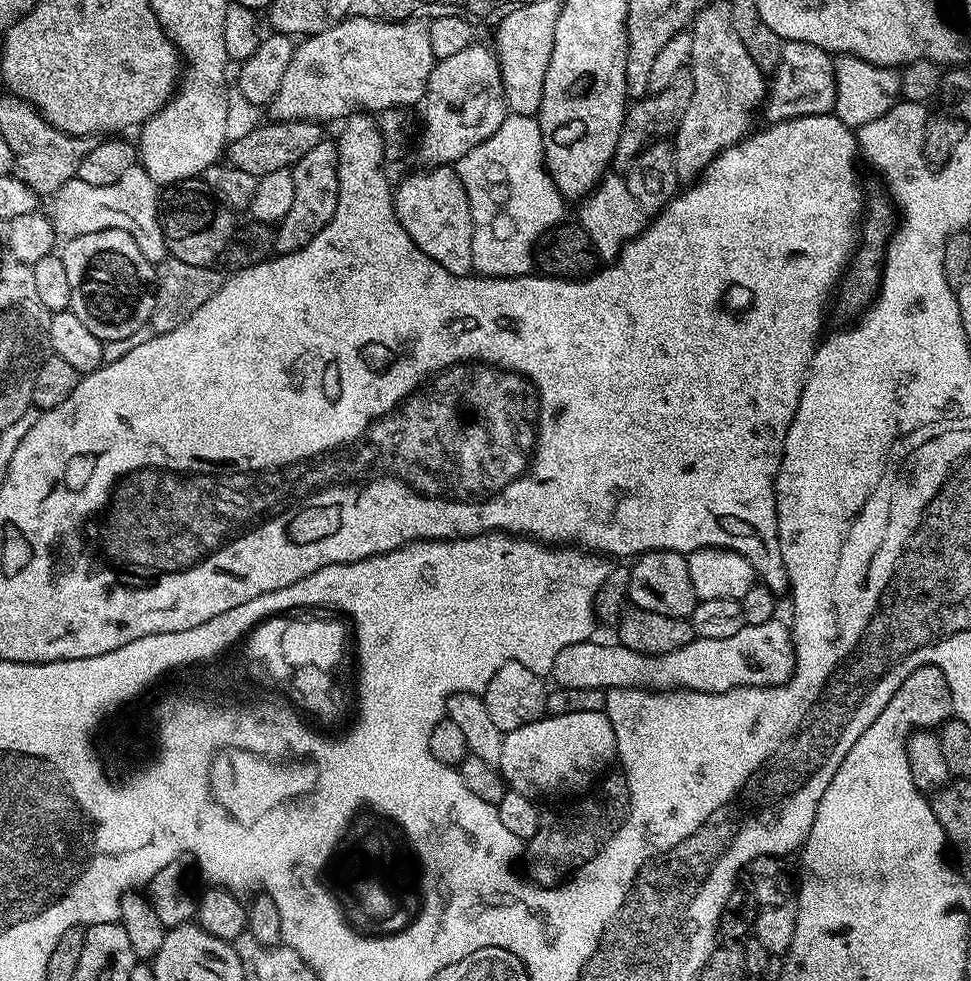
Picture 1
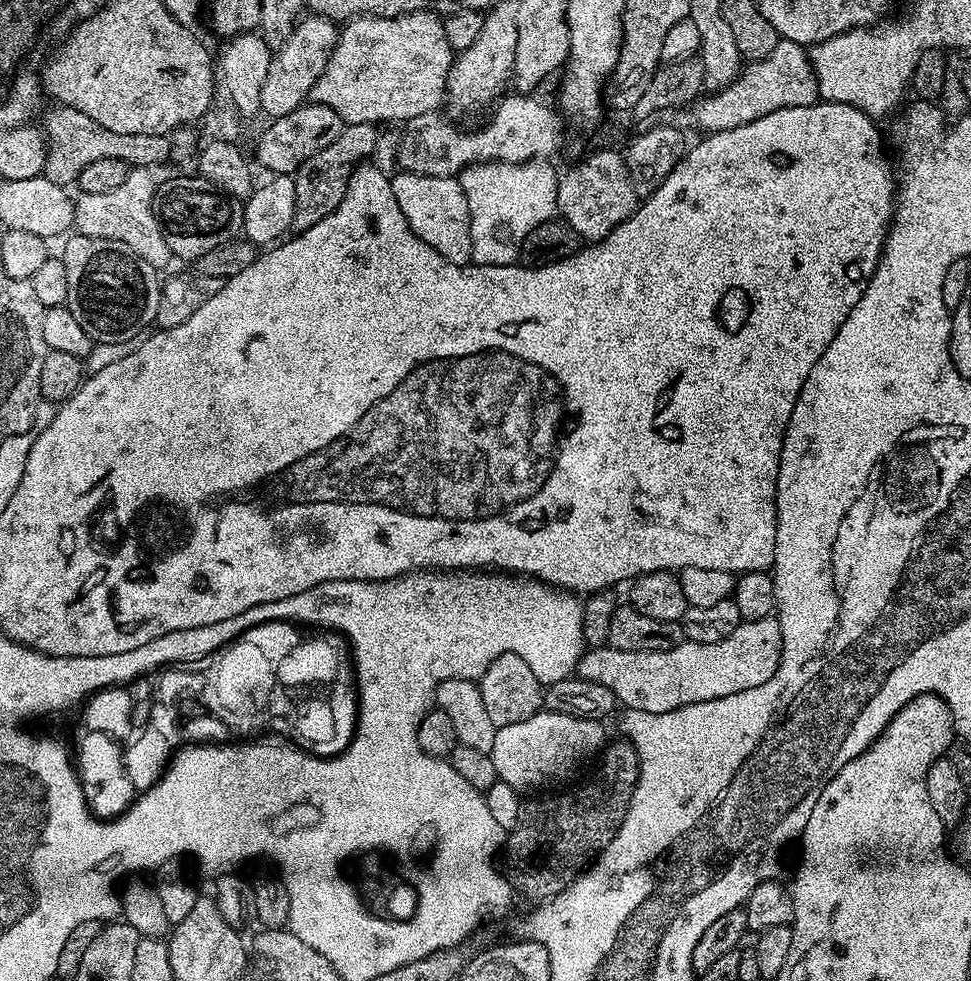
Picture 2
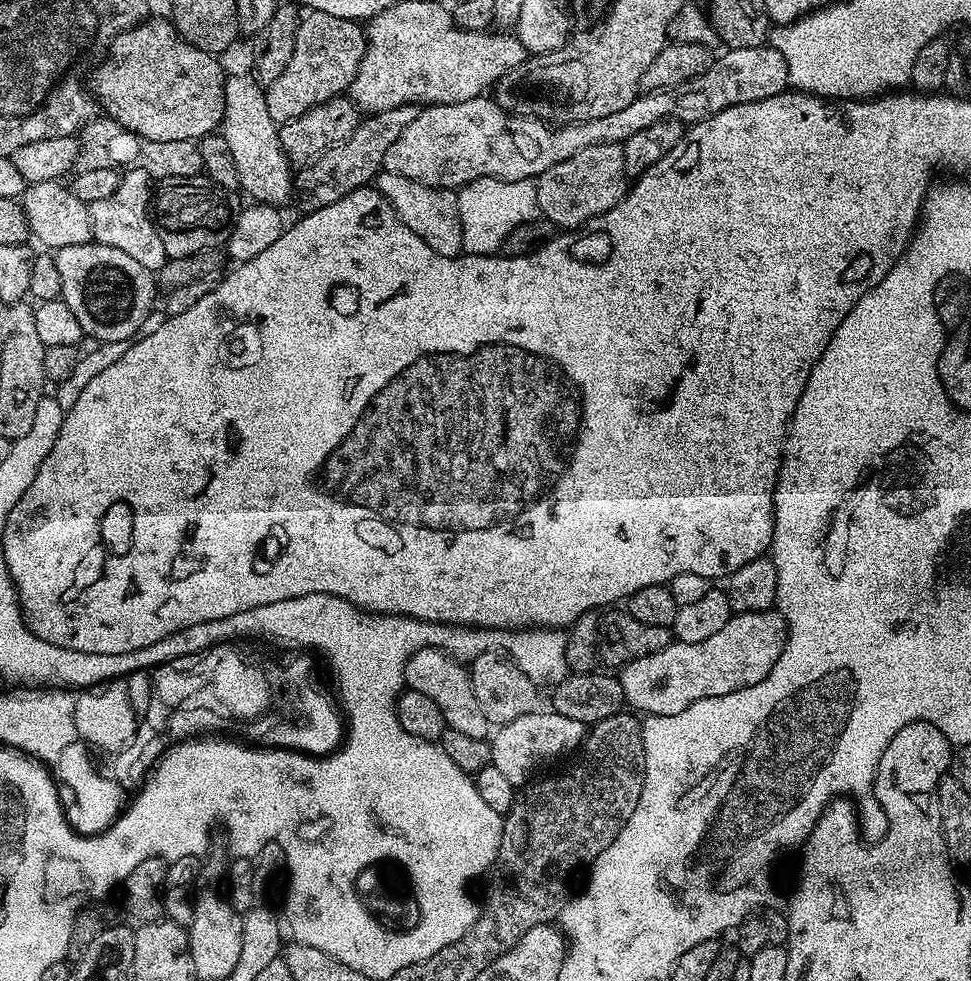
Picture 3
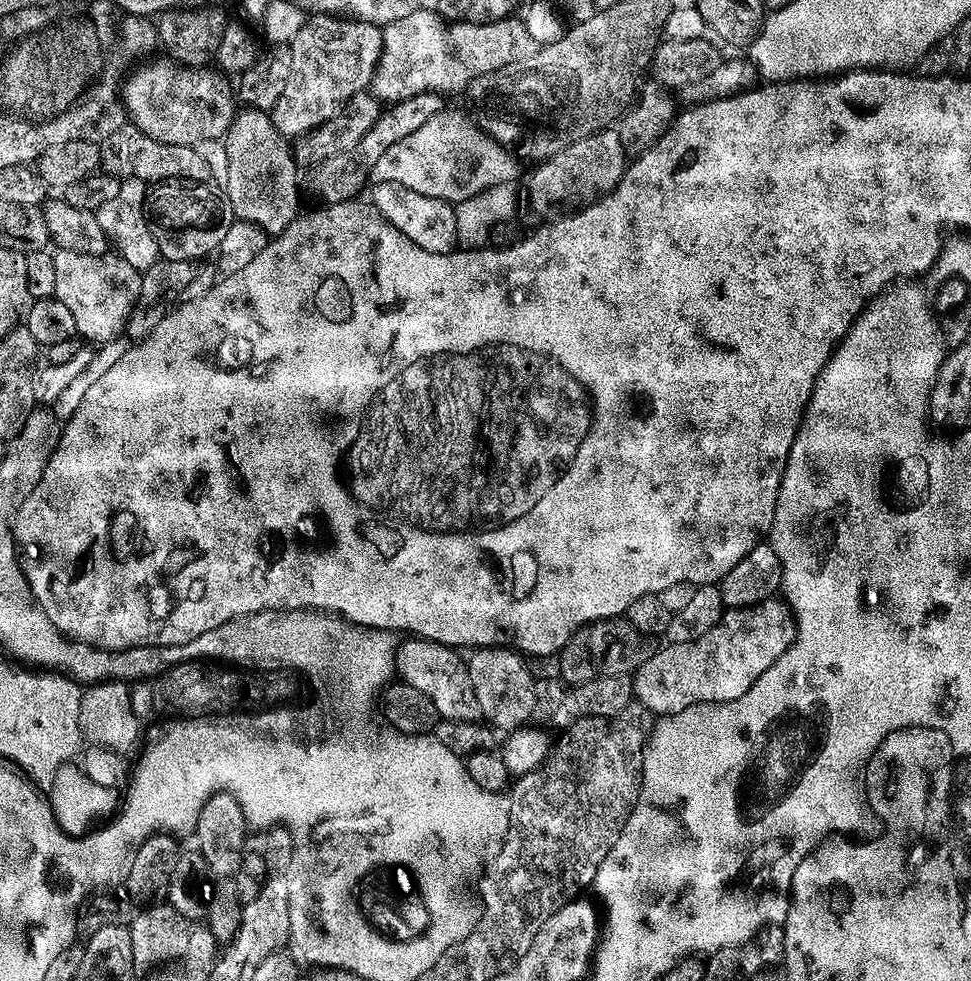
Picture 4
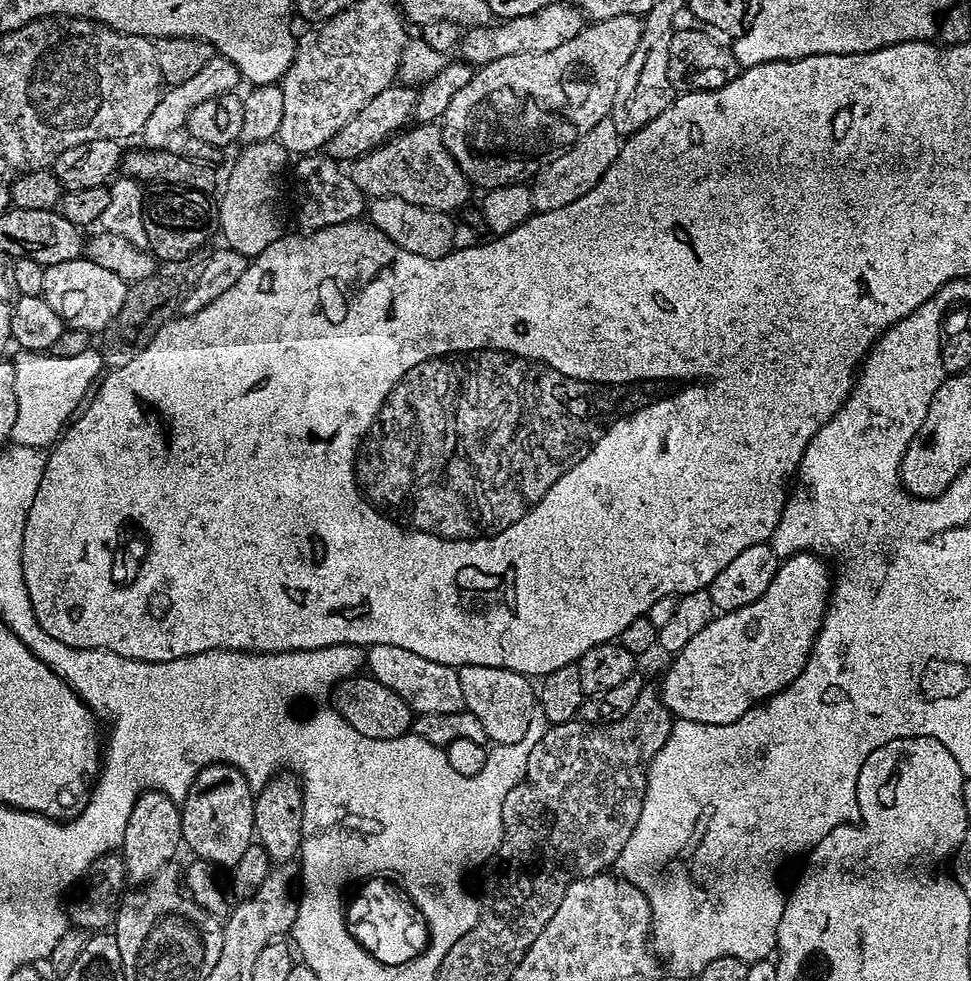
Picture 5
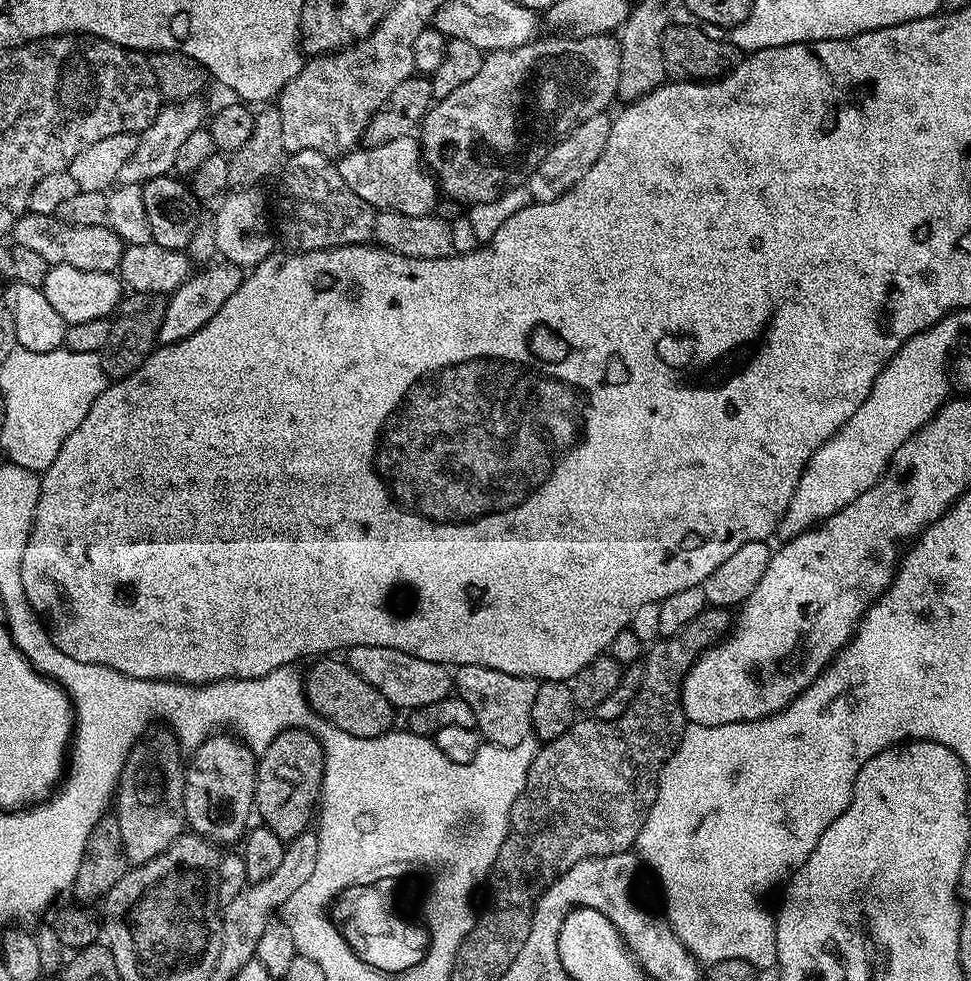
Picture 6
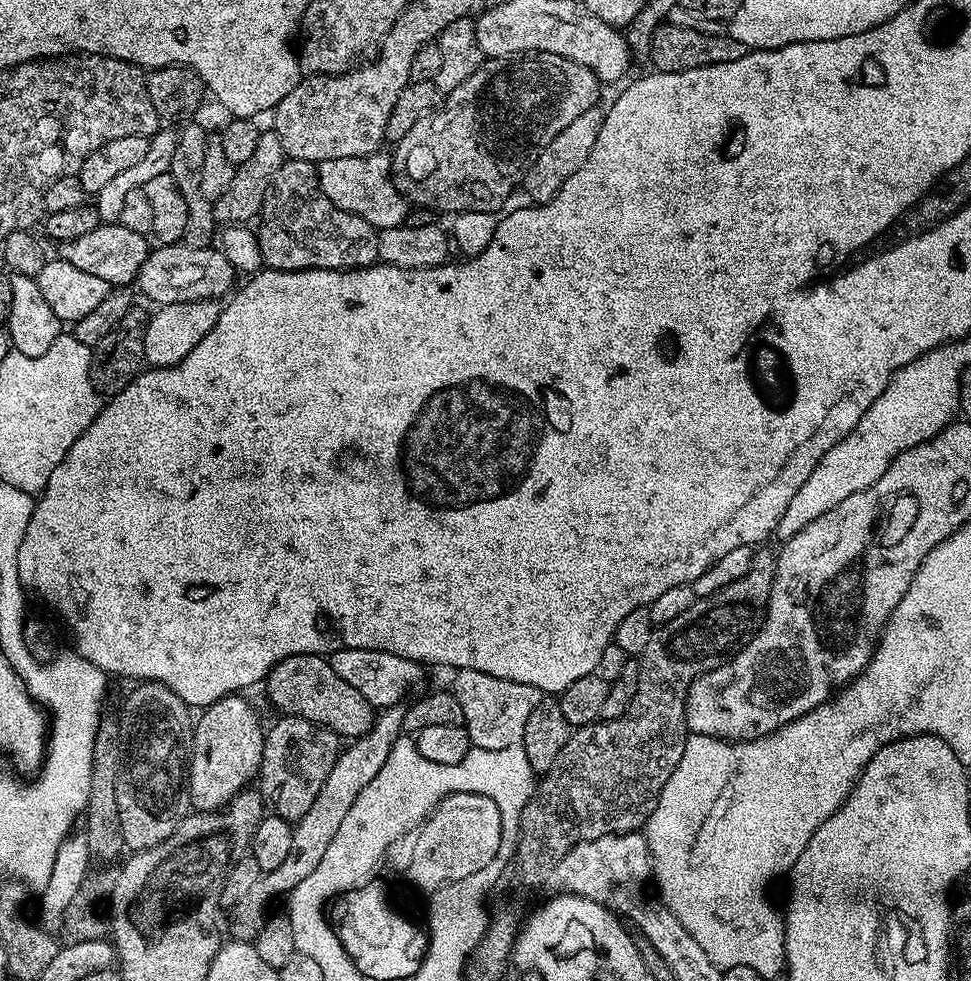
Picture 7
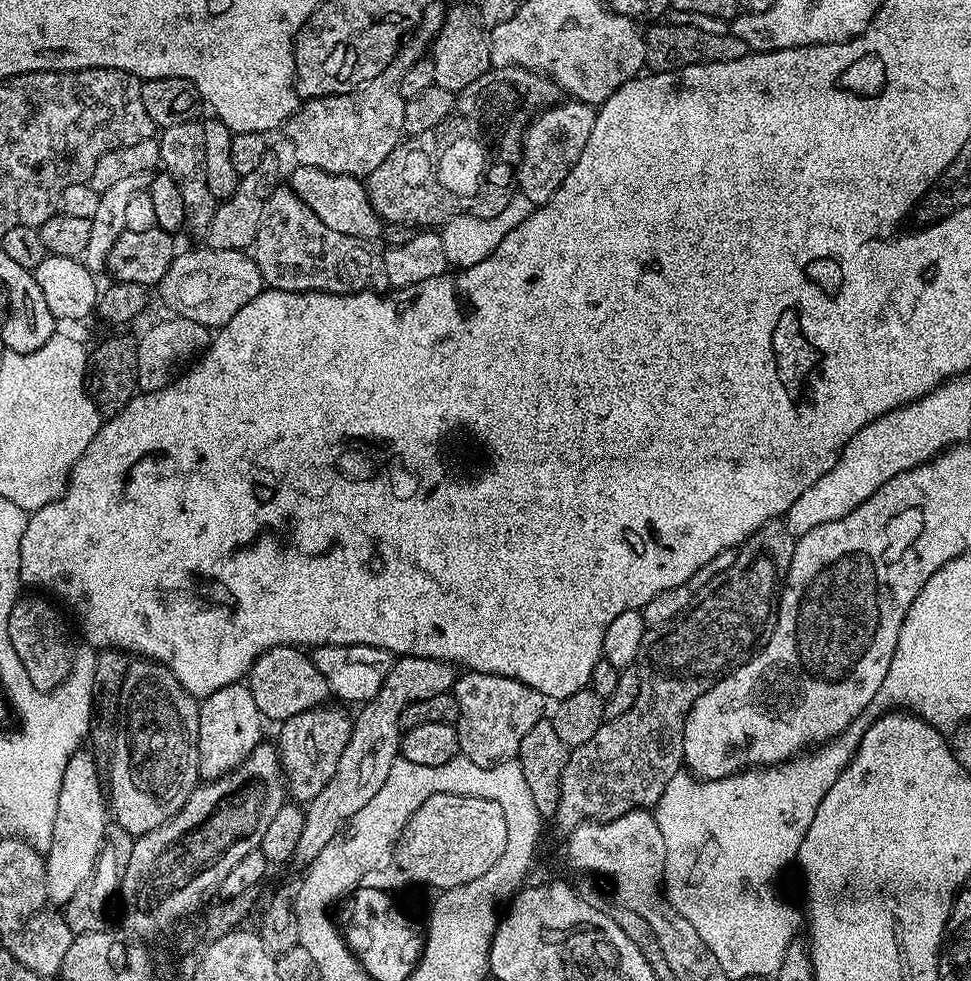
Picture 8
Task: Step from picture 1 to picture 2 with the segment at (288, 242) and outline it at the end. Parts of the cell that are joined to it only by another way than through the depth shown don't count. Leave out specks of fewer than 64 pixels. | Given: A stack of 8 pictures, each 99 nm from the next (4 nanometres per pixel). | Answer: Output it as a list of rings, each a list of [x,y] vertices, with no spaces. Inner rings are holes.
[[[345,124],[342,134],[326,146],[326,150],[318,150],[314,158],[306,158],[302,166],[294,173],[294,218],[291,231],[293,233],[310,230],[317,222],[322,222],[326,214],[330,214],[342,202],[348,189],[350,174],[356,165],[367,161],[368,156],[376,148],[377,125]]]

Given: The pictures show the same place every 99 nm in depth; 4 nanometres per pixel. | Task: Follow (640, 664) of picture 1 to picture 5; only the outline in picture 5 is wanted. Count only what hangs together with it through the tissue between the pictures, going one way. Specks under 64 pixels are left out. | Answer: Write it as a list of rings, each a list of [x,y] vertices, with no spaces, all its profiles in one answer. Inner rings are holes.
[[[796,552],[794,555],[787,557],[779,565],[773,581],[770,582],[769,589],[756,602],[752,605],[742,606],[741,609],[736,609],[733,612],[719,613],[709,622],[706,630],[694,634],[694,638],[690,638],[690,642],[686,647],[681,652],[675,653],[673,660],[676,661],[669,666],[664,681],[658,684],[658,695],[676,720],[689,720],[690,722],[702,722],[703,724],[729,724],[738,718],[742,718],[742,714],[746,714],[746,710],[750,710],[754,705],[760,704],[767,700],[769,696],[773,696],[775,692],[781,692],[786,686],[790,686],[790,682],[794,682],[794,678],[798,678],[798,674],[802,674],[802,670],[812,653],[816,635],[820,633],[820,627],[824,621],[824,612],[828,609],[828,598],[832,595],[834,576],[831,571],[828,573],[828,568],[824,564],[827,563],[814,552]]]

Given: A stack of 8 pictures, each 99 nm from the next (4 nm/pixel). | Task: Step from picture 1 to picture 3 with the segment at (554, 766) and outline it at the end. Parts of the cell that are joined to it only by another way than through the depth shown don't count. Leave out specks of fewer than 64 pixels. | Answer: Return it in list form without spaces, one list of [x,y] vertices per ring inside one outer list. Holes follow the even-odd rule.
[[[537,710],[530,714],[522,714],[522,718],[514,718],[514,722],[499,725],[495,732],[490,740],[492,764],[498,766],[498,771],[510,783],[524,786],[537,775],[535,772],[543,764],[550,763],[555,756],[560,756],[571,748],[572,751],[579,749],[584,742],[586,726],[582,722],[574,722],[574,718],[566,718],[551,710]]]

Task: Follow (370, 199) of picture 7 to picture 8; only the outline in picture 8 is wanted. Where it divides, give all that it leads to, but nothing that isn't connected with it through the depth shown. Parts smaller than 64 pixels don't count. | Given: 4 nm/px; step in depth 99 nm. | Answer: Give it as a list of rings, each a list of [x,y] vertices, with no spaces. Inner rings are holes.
[[[296,164],[293,169],[290,181],[292,191],[298,198],[302,198],[302,202],[310,206],[310,210],[314,210],[314,214],[318,214],[318,218],[322,218],[322,222],[326,222],[326,226],[338,230],[338,234],[350,234],[365,242],[375,241],[374,238],[382,227],[382,221],[370,202],[363,179],[330,174],[326,170],[318,170],[305,164]]]

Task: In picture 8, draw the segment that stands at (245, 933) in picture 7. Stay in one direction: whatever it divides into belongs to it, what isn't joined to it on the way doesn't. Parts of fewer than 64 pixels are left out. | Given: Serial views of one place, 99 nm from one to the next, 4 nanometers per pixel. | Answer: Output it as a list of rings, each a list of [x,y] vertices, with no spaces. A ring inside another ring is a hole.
[[[402,656],[392,661],[390,674],[386,674],[386,682],[382,682],[382,690],[374,694],[372,700],[367,701],[355,713],[352,721],[352,737],[346,750],[339,759],[337,770],[326,786],[319,791],[318,796],[306,804],[304,808],[304,822],[302,834],[298,838],[298,847],[295,848],[292,860],[307,866],[330,846],[334,835],[331,828],[332,812],[351,814],[362,810],[378,790],[386,782],[386,774],[390,774],[390,766],[400,756],[400,715],[410,702],[418,702],[422,698],[434,698],[434,694],[452,692],[457,669],[446,660],[422,658],[421,656]]]

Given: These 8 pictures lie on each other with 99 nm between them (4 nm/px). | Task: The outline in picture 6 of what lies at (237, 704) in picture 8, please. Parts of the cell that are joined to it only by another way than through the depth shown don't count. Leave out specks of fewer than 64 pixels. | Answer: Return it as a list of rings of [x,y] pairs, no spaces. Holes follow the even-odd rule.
[[[217,734],[201,742],[193,756],[184,773],[185,825],[217,846],[232,844],[236,839],[237,843],[249,827],[248,815],[254,812],[257,753],[231,735]]]

